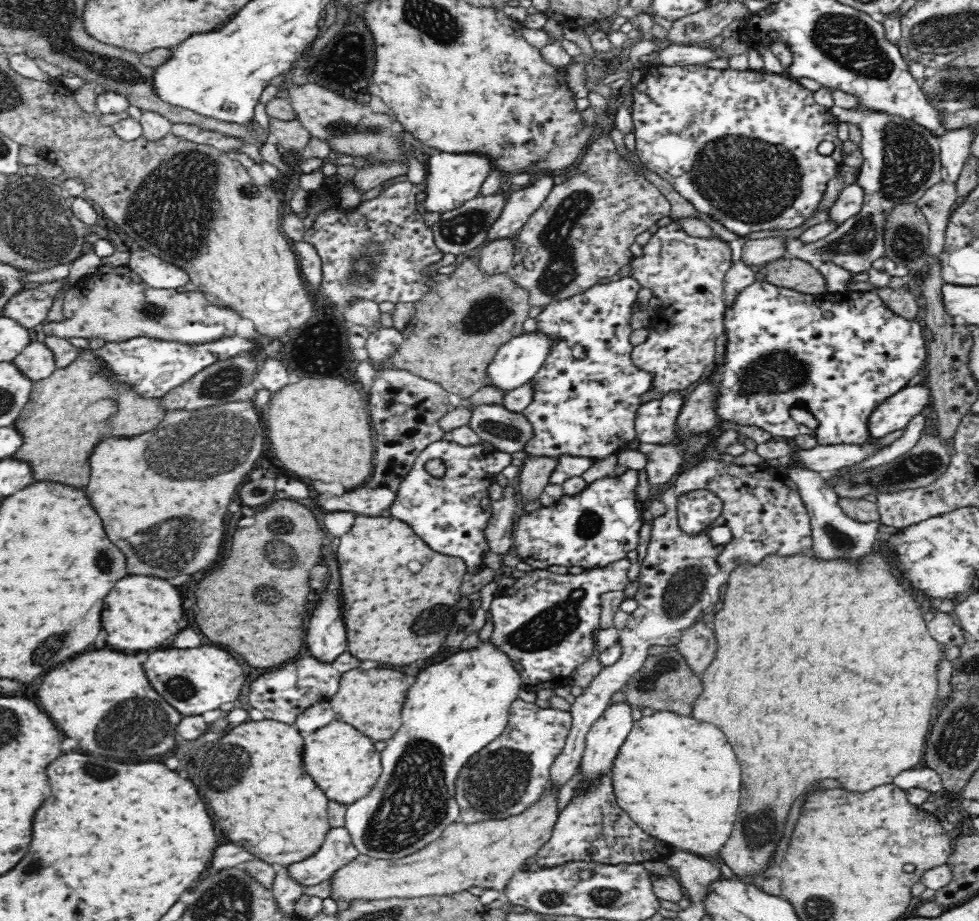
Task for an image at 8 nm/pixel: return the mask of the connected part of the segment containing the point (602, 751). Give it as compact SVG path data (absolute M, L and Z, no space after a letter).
M608 702L606 710L602 712L602 716L596 719L592 724L588 734L586 734L585 749L582 755L581 767L583 772L583 780L581 784L586 784L590 780L594 780L600 774L610 774L612 762L620 750L620 746L624 744L628 733L634 726L634 719L632 712L634 707L625 702Z

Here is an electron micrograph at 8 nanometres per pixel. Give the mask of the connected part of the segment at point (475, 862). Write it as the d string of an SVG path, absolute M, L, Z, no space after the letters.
M548 780L540 798L524 812L502 820L466 824L461 820L444 828L440 838L410 856L396 860L378 859L359 854L338 870L332 878L332 900L381 900L452 895L471 886L505 892L512 876L524 870L525 862L548 842L557 818L559 788Z

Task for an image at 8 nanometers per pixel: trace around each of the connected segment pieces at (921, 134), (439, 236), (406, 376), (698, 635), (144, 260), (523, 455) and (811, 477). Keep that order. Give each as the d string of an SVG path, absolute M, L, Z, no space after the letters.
M831 106L829 111L842 123L854 122L862 131L862 138L859 142L861 153L864 155L864 162L861 166L857 184L863 189L864 200L862 200L862 208L860 212L855 214L841 224L840 227L834 229L828 236L805 245L800 243L800 239L788 239L786 245L787 258L800 258L809 262L814 268L819 268L822 262L831 260L834 264L849 270L853 274L867 271L874 260L885 256L885 240L884 225L887 221L889 212L896 208L897 204L915 203L922 198L926 190L936 186L941 181L941 150L938 137L934 137L930 131L924 127L908 121L904 118L893 117L886 113L876 113L868 111L868 109L844 109L838 106Z
M497 191L495 194L490 194L489 196L480 193L476 198L464 202L462 206L443 212L440 219L431 226L436 246L442 252L446 254L450 252L450 254L454 254L454 256L461 259L463 252L474 250L474 248L478 248L478 246L482 246L486 242L489 230L492 228L494 222L498 220L506 205L506 196L502 192Z
M381 326L373 330L367 338L365 348L374 369L370 399L367 410L373 427L374 474L372 478L342 496L334 496L330 492L322 492L318 502L326 512L354 512L360 516L380 516L395 501L400 483L412 468L422 450L432 442L447 439L440 420L449 412L449 393L438 382L428 381L412 374L410 370L400 370L391 365L391 356L403 343L403 334L392 328Z
M696 622L680 635L680 642L676 644L674 651L679 651L688 667L700 676L714 660L717 640L715 632L706 623Z
M146 249L130 254L129 268L152 288L177 289L190 282L190 277L178 266L172 266Z
M520 451L520 453L511 454L511 456L513 457L513 459L518 459L522 461L520 472L518 473L518 477L515 479L514 483L517 486L517 494L519 495L518 499L521 505L523 505L523 504L528 504L528 502L532 502L534 498L538 498L538 496L540 496L540 492L542 492L542 488L549 483L551 474L554 472L554 469L558 466L558 463L560 462L560 458L566 455L561 455L560 457L546 457L546 456L532 457L532 455L528 455L528 453L526 453L525 451Z
M795 466L786 470L789 477L797 484L801 499L806 505L811 519L811 535L813 544L808 551L812 557L822 560L834 560L834 558L852 558L860 560L866 554L874 550L879 524L876 522L862 523L850 519L839 505L839 497L832 487L826 485L825 475L808 470L804 467Z

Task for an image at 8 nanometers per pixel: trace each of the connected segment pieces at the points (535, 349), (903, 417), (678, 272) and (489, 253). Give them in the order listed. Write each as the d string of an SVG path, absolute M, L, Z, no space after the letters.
M539 330L524 332L502 345L487 371L492 386L510 391L532 381L544 366L555 340Z
M925 383L908 386L880 404L870 418L870 434L882 438L886 434L905 430L912 418L930 408L931 393Z
M674 221L652 234L649 241L642 246L642 251L641 256L632 256L628 262L629 276L638 281L640 288L648 288L661 304L650 317L649 323L644 326L649 331L647 338L643 343L633 346L630 358L636 368L652 375L651 391L666 396L670 392L684 391L702 378L708 366L715 364L715 344L718 337L724 333L723 316L726 303L723 284L725 274L734 261L729 243L719 238L690 237Z
M517 235L490 240L482 246L479 267L486 274L502 274L512 266Z

